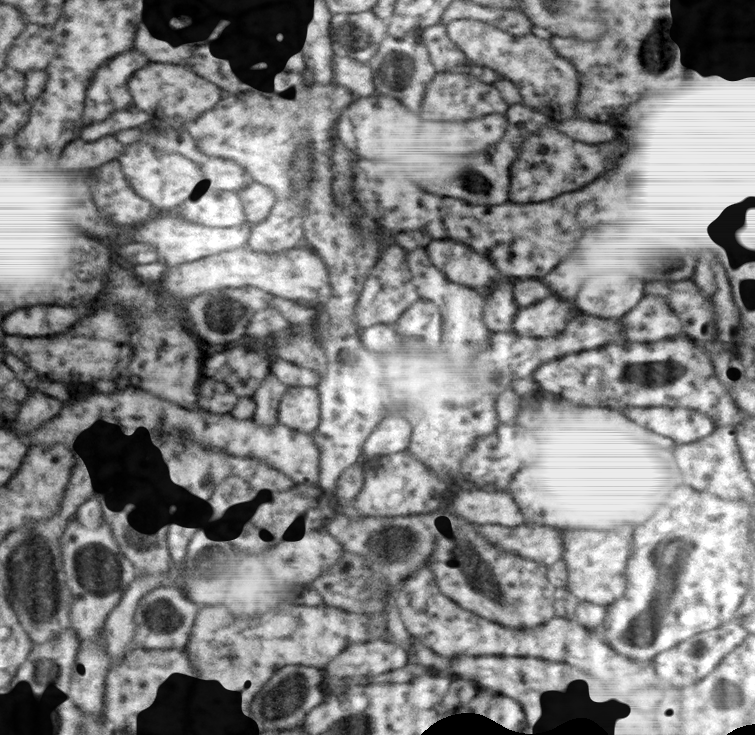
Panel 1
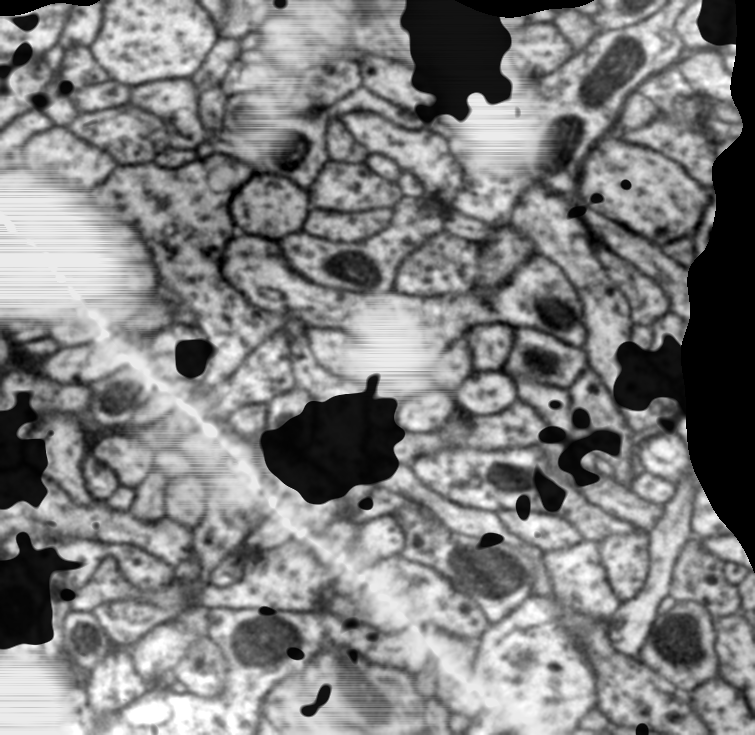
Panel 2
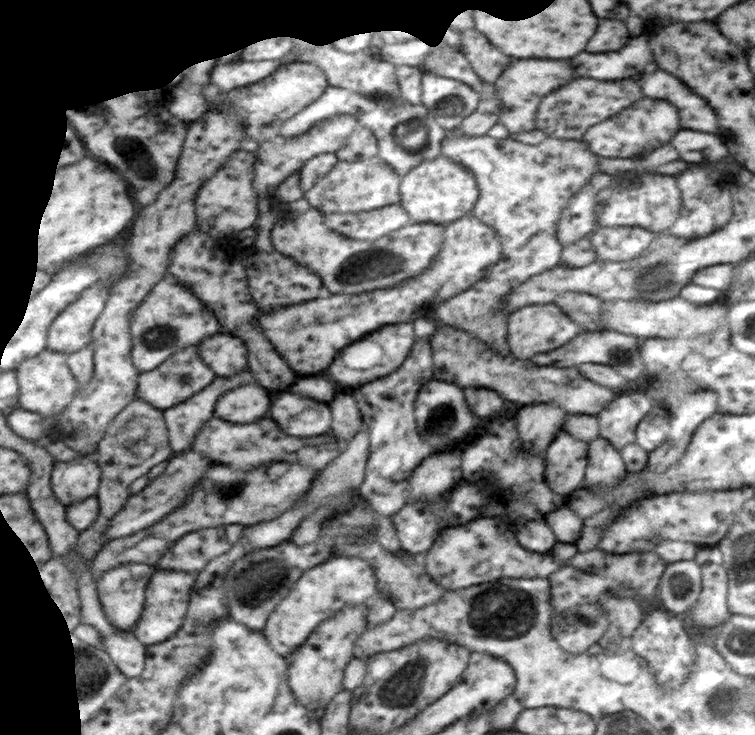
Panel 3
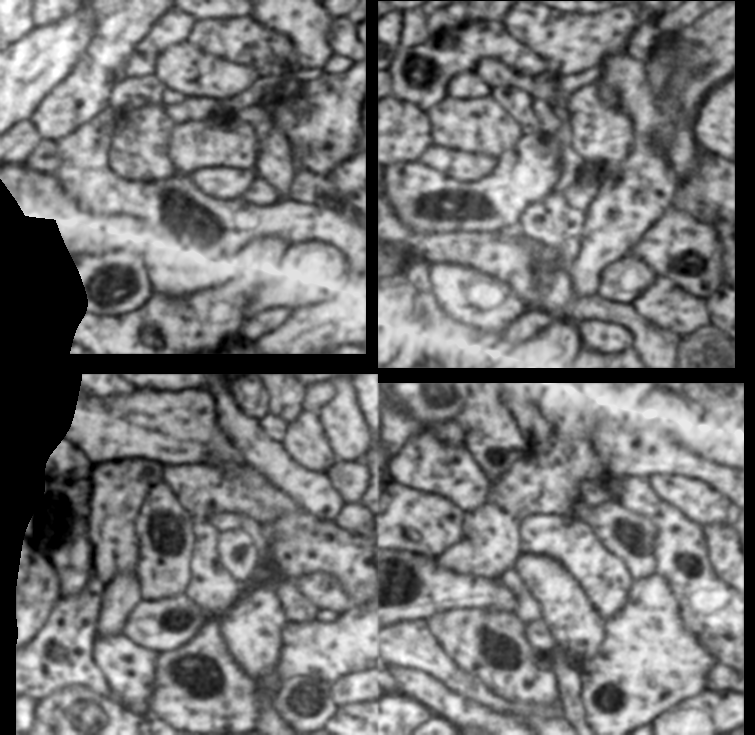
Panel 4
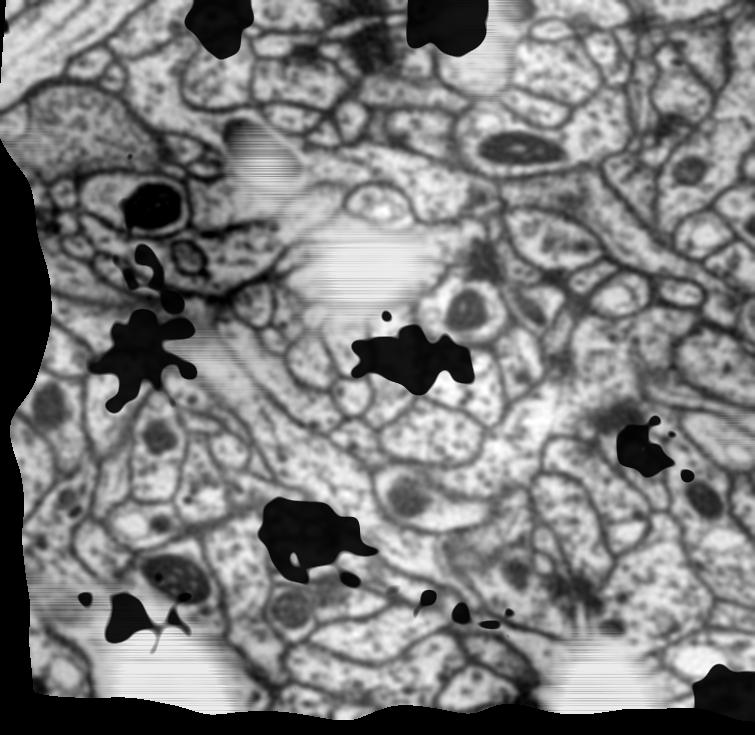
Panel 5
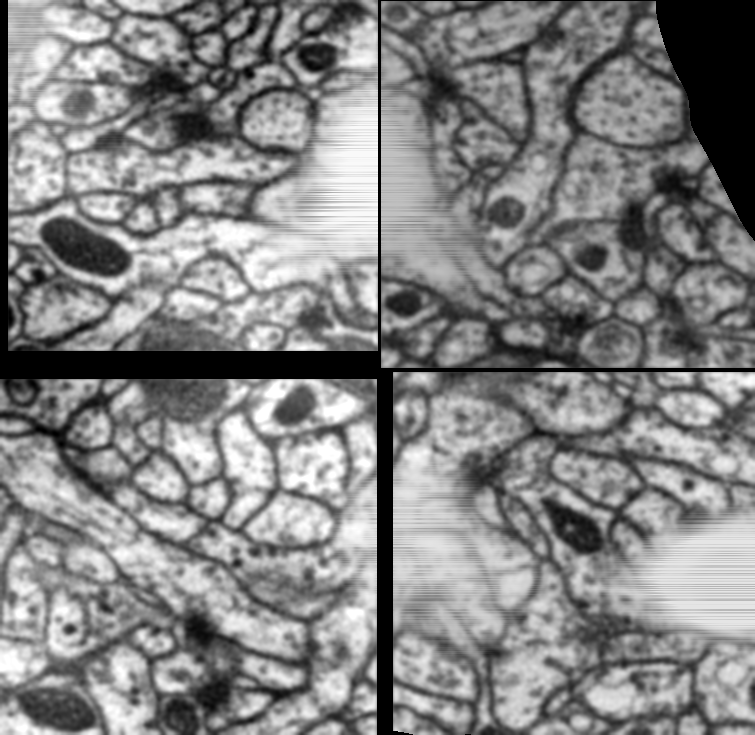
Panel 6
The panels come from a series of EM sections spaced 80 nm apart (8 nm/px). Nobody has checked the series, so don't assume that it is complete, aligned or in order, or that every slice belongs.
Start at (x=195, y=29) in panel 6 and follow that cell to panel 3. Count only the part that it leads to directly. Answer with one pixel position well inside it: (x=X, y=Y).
(x=487, y=63)

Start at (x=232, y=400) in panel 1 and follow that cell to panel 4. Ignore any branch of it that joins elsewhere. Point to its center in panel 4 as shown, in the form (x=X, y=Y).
(x=249, y=392)

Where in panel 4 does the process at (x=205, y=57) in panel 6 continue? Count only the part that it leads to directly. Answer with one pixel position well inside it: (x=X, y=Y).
(x=341, y=37)

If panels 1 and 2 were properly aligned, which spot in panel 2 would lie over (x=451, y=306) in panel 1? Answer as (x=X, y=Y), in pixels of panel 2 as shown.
(x=329, y=392)

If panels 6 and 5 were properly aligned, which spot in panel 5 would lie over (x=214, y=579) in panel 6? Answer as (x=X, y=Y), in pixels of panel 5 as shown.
(x=347, y=476)

